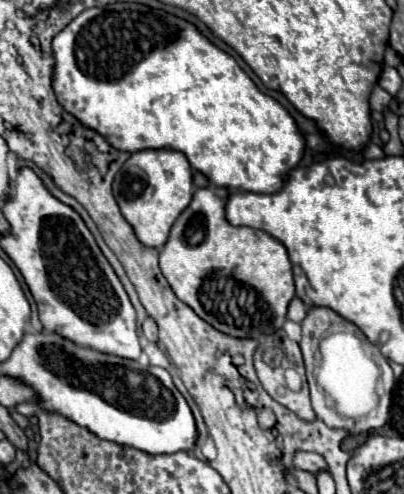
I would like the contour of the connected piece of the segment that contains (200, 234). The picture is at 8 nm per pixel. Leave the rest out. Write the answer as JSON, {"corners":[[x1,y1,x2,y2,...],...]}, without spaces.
{"corners":[[197,188,189,208,173,224,159,264,175,296,213,328,229,336,261,340,285,324,287,306,295,296,291,262,285,246,271,234,231,226,225,218,227,198,227,188]]}

